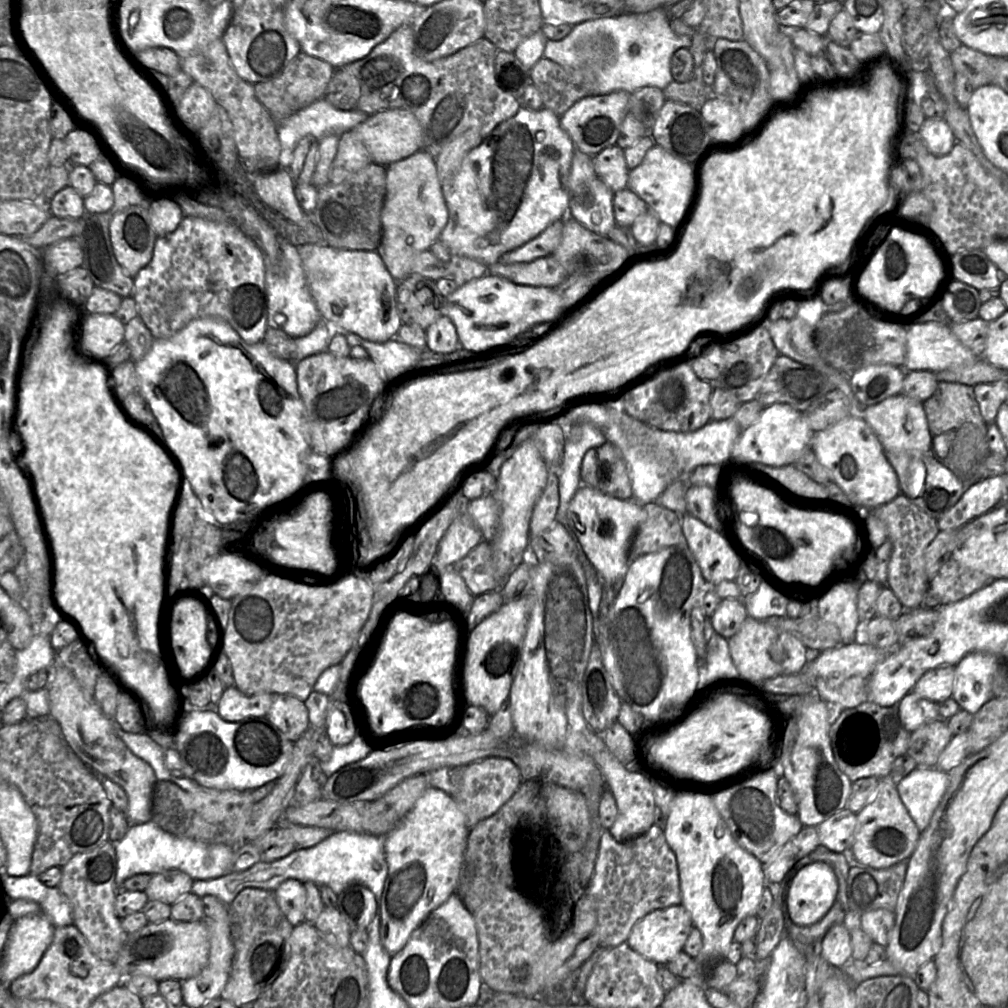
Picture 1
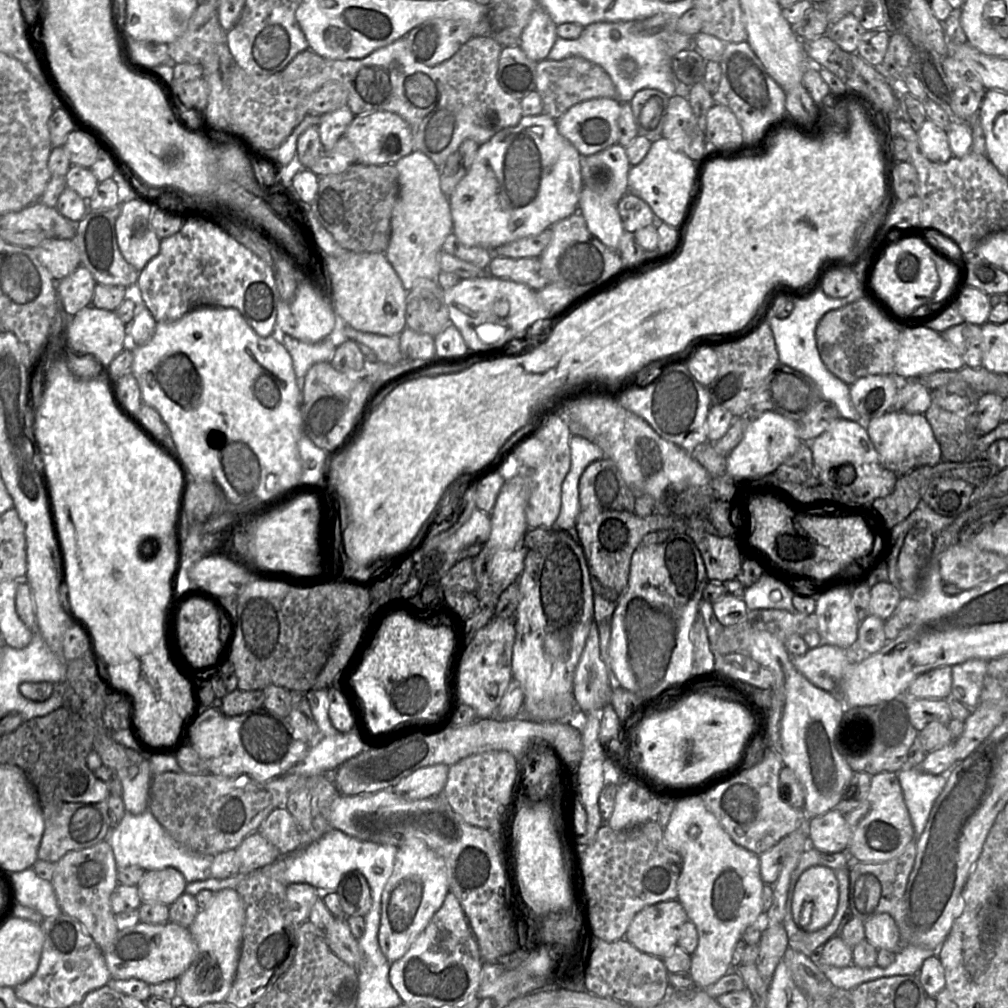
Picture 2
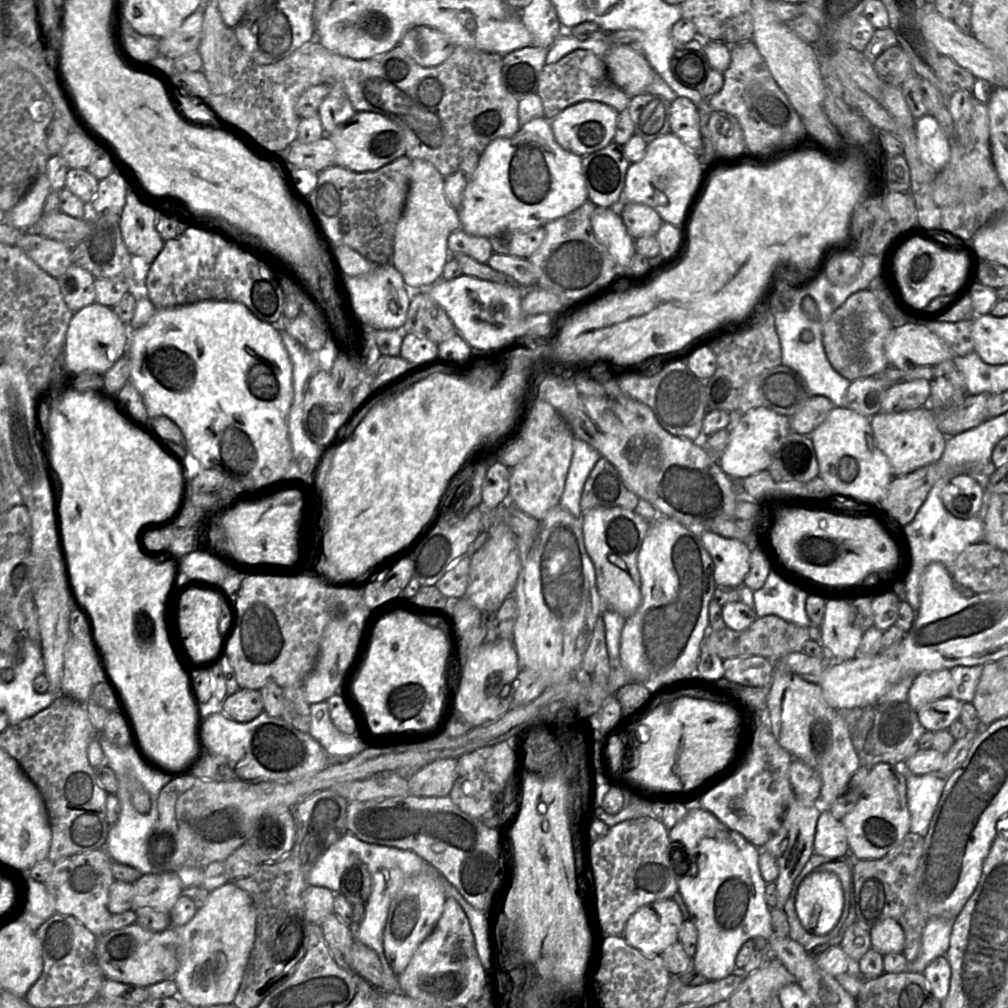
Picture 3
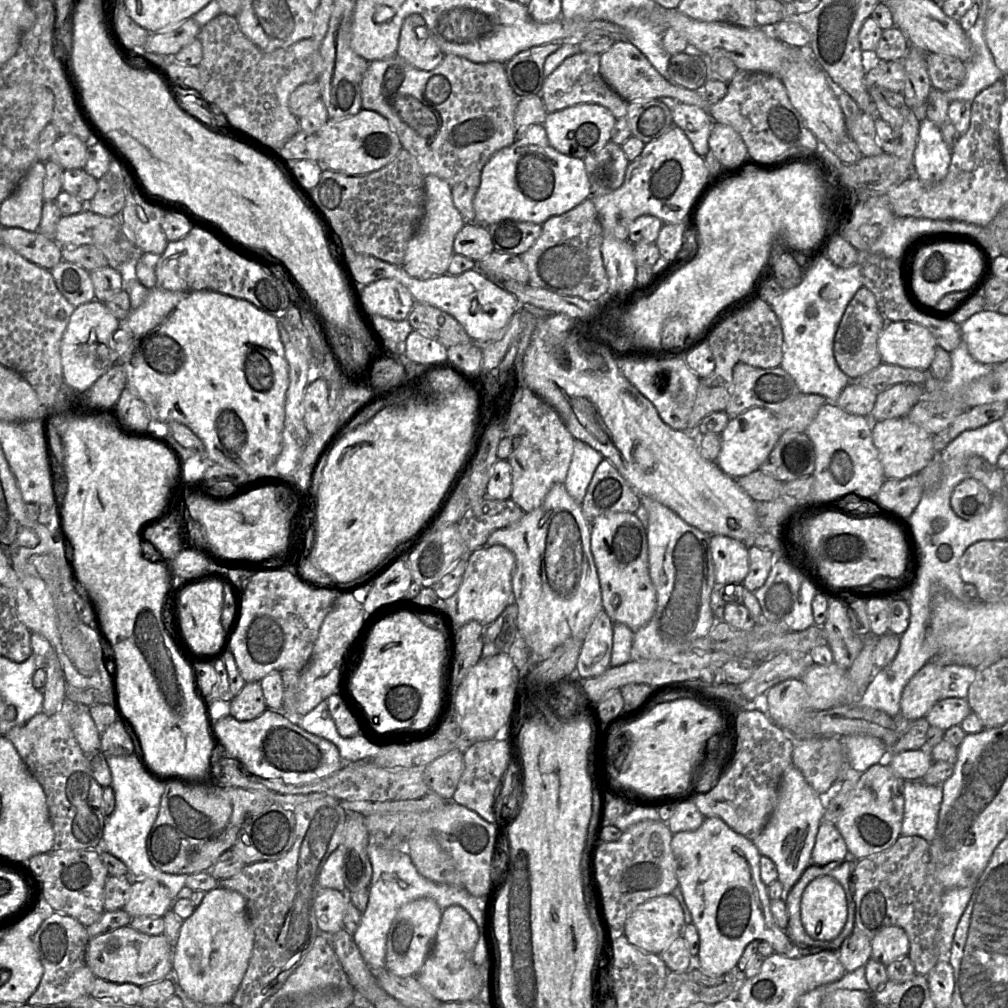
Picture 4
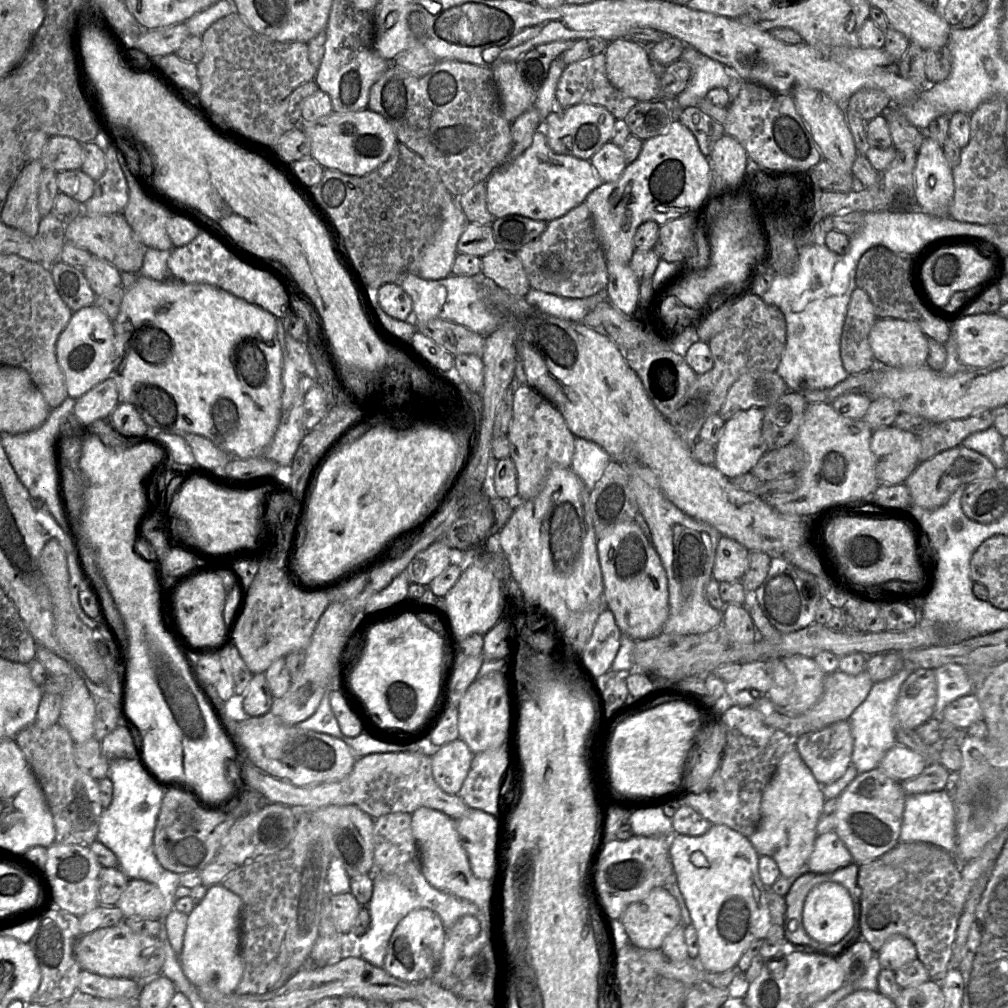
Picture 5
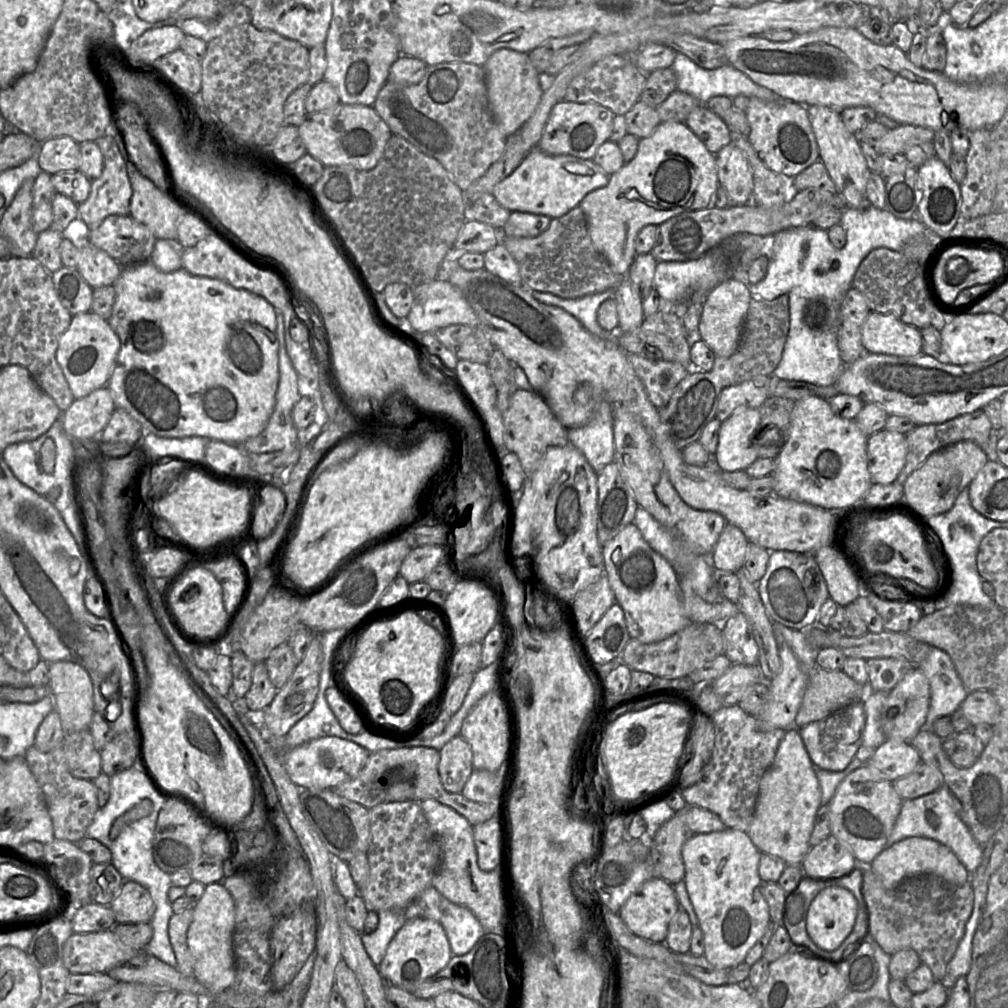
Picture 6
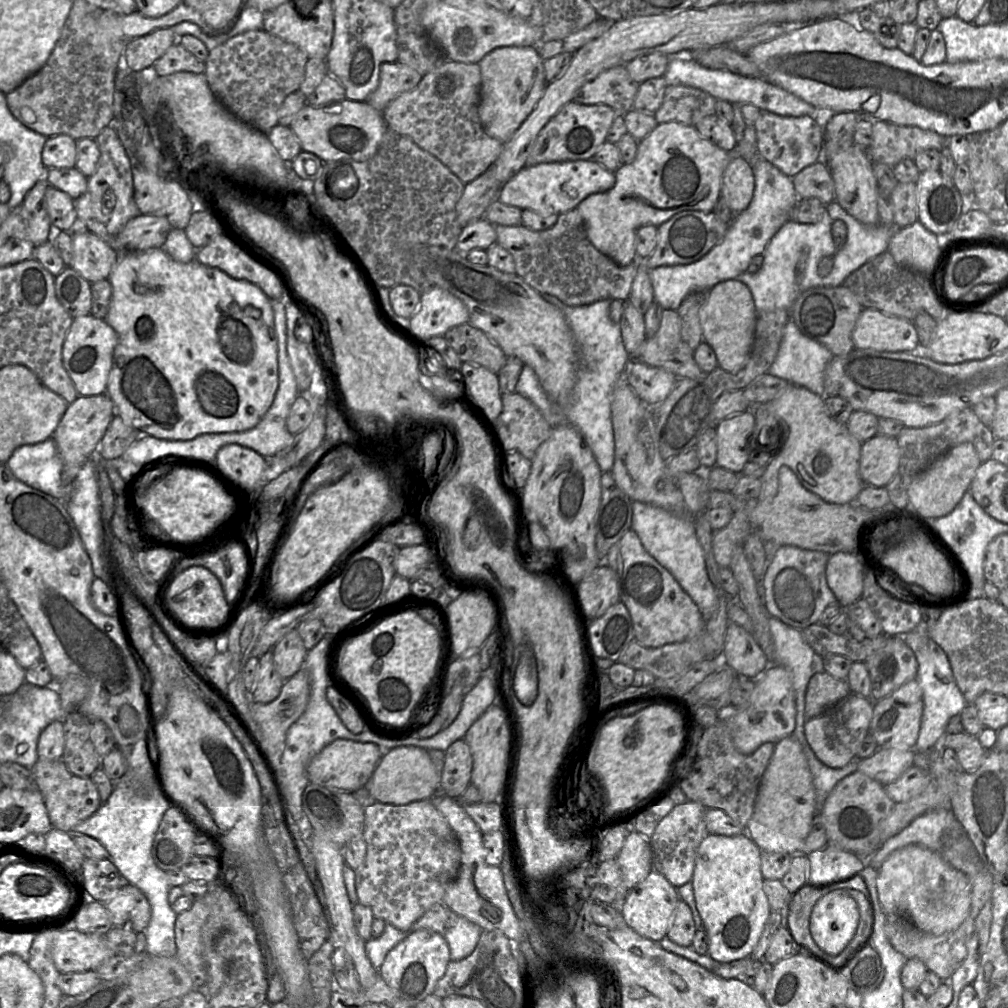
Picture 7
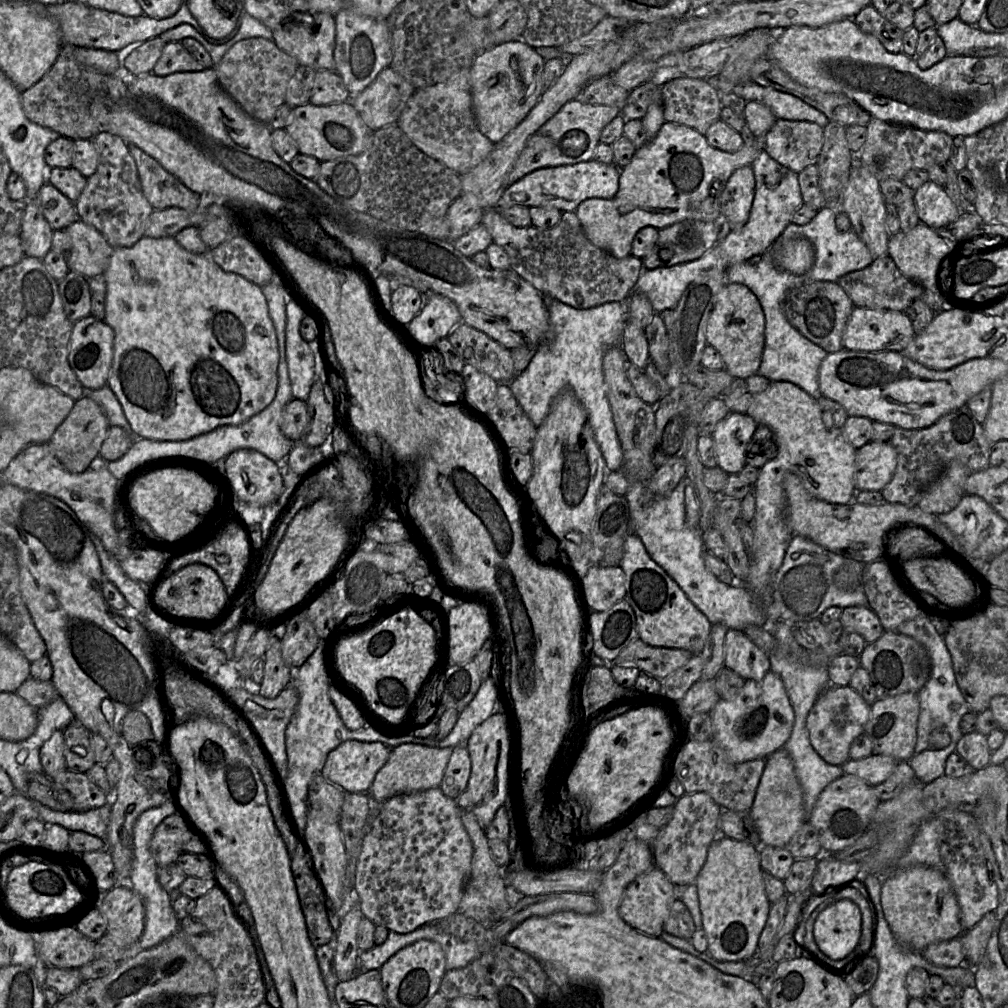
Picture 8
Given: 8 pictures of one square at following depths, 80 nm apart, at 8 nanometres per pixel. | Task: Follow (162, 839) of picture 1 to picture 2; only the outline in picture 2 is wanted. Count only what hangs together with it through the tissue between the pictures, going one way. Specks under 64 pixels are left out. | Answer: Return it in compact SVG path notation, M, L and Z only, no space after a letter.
M149 794L147 810L140 816L133 816L126 811L125 817L123 818L121 824L114 831L110 832L110 835L108 837L108 843L113 850L117 870L119 868L125 868L128 866L138 866L142 868L145 872L162 870L165 868L174 868L181 872L187 883L208 880L212 877L211 864L213 862L214 856L195 853L178 844L159 825L159 823L154 818L153 813L149 810Z

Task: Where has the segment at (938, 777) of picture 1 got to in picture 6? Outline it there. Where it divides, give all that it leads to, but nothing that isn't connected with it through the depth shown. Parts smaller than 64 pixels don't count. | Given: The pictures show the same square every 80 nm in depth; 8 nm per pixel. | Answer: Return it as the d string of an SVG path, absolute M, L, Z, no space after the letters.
M942 787L927 795L902 802L900 813L888 838L886 847L912 837L931 839L946 846L955 854L970 874L982 862L981 846L976 842L967 826L956 813L952 799Z

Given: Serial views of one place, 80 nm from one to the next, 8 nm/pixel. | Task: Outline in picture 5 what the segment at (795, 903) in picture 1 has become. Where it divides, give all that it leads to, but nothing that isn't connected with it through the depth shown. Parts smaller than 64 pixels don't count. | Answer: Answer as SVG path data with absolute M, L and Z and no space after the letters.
M823 882L811 889L803 906L803 927L812 939L825 945L835 947L854 927L854 905L849 892L836 882Z

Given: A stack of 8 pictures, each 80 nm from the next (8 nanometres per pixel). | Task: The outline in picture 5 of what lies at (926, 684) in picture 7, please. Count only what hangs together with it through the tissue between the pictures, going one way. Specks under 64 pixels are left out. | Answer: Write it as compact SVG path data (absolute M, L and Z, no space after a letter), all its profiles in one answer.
M946 664L935 669L937 700L931 718L943 720L944 708L959 697L973 693L974 684L966 669L959 664Z

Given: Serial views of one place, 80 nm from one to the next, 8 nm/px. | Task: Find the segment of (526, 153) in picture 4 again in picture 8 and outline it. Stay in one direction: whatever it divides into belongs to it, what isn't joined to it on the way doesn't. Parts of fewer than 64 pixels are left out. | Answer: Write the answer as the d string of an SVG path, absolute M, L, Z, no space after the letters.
M592 159L572 165L540 168L509 185L498 206L555 208L561 212L573 212L587 199L612 199L619 188L619 176L620 169L615 164L606 165Z

